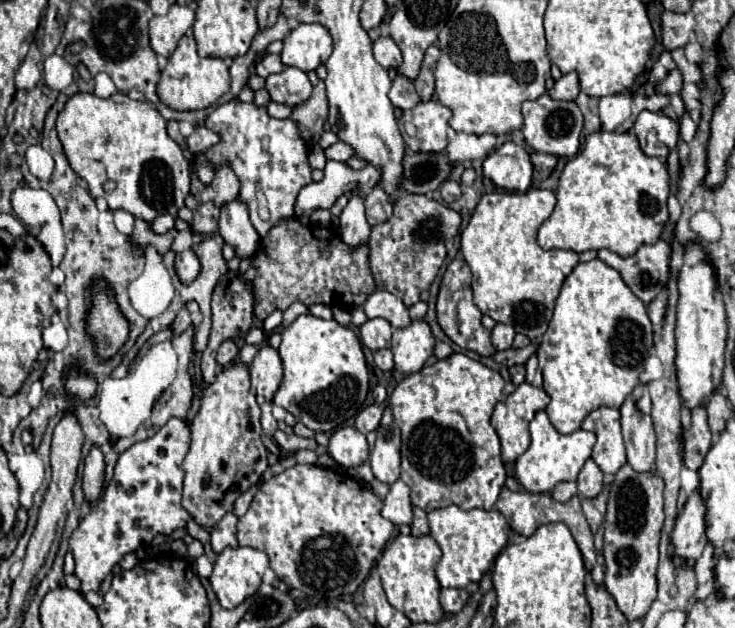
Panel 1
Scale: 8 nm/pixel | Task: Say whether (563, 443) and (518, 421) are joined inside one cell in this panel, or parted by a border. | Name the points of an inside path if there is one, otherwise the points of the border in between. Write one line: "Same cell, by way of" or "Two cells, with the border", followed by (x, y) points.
Two cells, with the border (512, 465), (531, 445), (530, 421), (539, 410), (545, 409)

